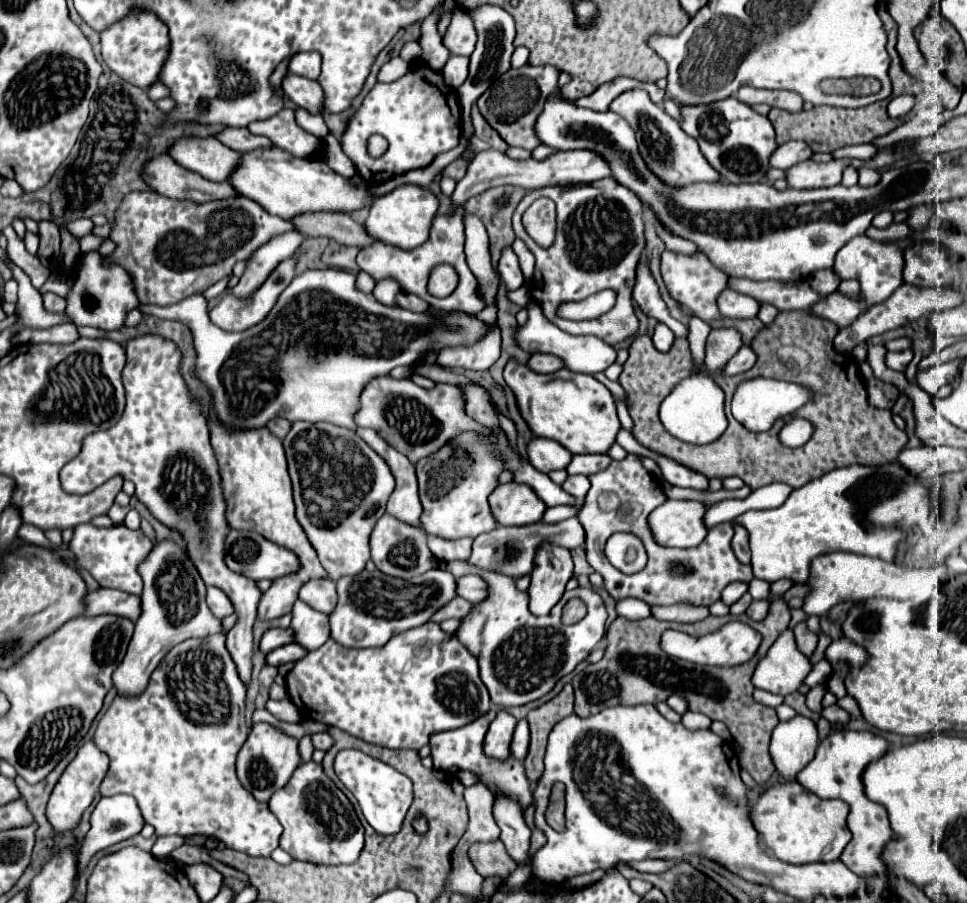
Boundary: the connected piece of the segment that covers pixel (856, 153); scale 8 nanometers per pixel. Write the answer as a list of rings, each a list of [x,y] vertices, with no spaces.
[[[861,144],[861,146],[849,146],[849,148],[839,148],[833,152],[833,156],[851,156],[851,158],[871,158],[873,152],[877,152],[877,146],[873,144]]]

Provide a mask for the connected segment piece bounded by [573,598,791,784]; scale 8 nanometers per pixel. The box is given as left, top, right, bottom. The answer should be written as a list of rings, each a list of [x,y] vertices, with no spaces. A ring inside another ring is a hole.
[[[773,598],[771,600],[771,610],[769,616],[763,622],[751,620],[747,614],[741,616],[709,616],[701,622],[695,624],[679,624],[679,622],[661,622],[657,618],[645,618],[645,620],[627,620],[627,618],[617,618],[609,632],[607,632],[607,650],[605,656],[597,664],[589,664],[583,672],[575,674],[573,678],[573,688],[575,688],[575,714],[579,718],[589,718],[605,708],[611,706],[641,706],[641,704],[657,704],[665,702],[671,694],[679,694],[687,700],[691,712],[701,712],[709,716],[711,720],[723,722],[735,744],[741,748],[739,750],[739,764],[745,768],[757,784],[767,784],[771,774],[775,772],[775,766],[769,756],[769,740],[773,728],[779,724],[779,718],[773,708],[761,706],[753,700],[753,684],[751,676],[755,666],[759,664],[761,658],[765,658],[767,650],[771,644],[777,640],[777,636],[789,626],[791,612],[789,606],[783,602],[783,598]],[[739,620],[749,626],[753,626],[761,636],[761,648],[755,654],[753,660],[749,660],[743,666],[737,668],[713,668],[713,666],[697,666],[685,660],[677,660],[667,656],[659,648],[659,638],[661,632],[667,628],[687,632],[691,636],[705,636],[711,634],[713,630]]]

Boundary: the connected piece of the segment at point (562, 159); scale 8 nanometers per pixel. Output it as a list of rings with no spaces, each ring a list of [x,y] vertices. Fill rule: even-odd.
[[[493,148],[489,150],[481,150],[467,166],[465,178],[461,178],[457,182],[457,188],[453,192],[453,202],[463,204],[469,198],[481,194],[483,190],[491,188],[491,186],[501,186],[501,184],[517,184],[523,186],[527,190],[533,188],[543,188],[549,184],[577,184],[577,182],[593,182],[593,180],[601,180],[605,176],[611,176],[609,164],[605,162],[605,158],[601,158],[601,154],[593,154],[593,150],[569,150],[569,152],[557,152],[553,156],[549,156],[547,160],[513,160],[509,156],[505,156],[503,152],[497,152]]]

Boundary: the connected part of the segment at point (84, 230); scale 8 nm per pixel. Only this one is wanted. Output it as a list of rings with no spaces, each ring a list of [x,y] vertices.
[[[85,218],[85,220],[73,220],[73,222],[67,222],[67,228],[69,228],[71,234],[75,234],[75,236],[81,238],[85,234],[91,234],[93,222],[89,218]]]

